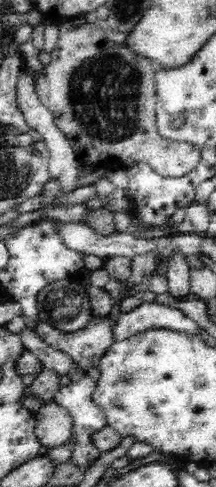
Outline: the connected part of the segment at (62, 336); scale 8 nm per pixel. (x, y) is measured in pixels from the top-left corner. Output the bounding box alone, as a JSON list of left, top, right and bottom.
[35,315,117,369]

